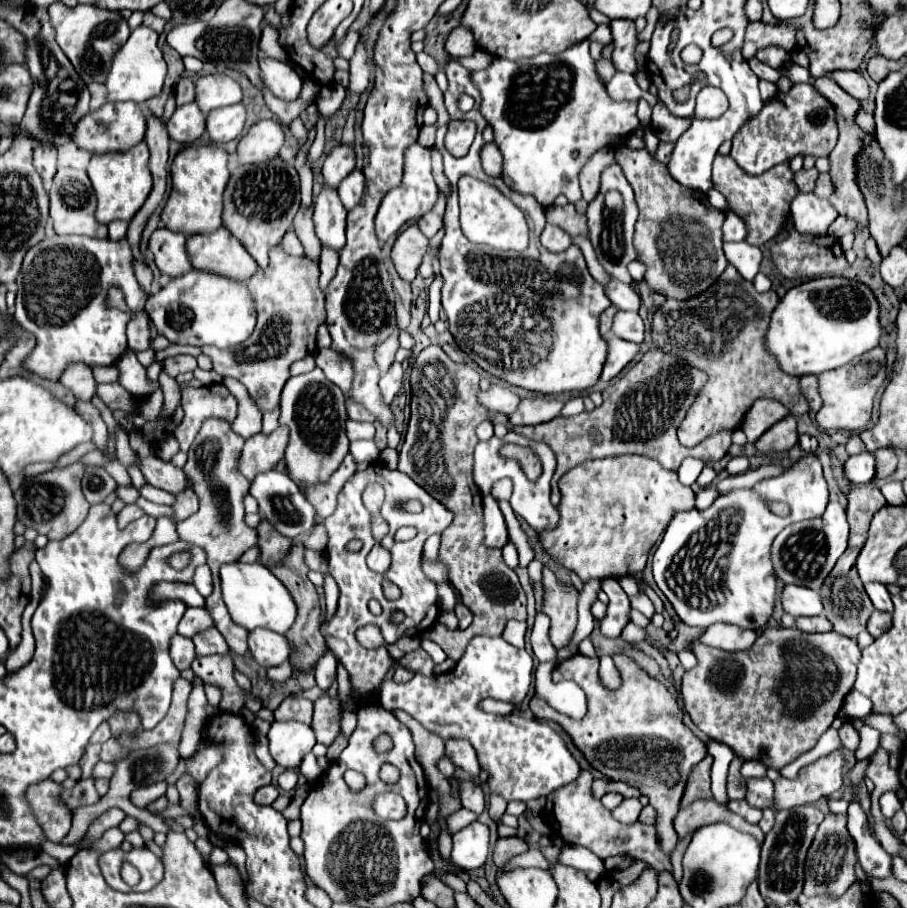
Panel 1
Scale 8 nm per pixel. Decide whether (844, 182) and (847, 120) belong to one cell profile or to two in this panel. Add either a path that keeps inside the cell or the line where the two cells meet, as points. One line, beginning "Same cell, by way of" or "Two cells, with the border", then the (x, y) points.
Same cell, by way of (849, 151)

